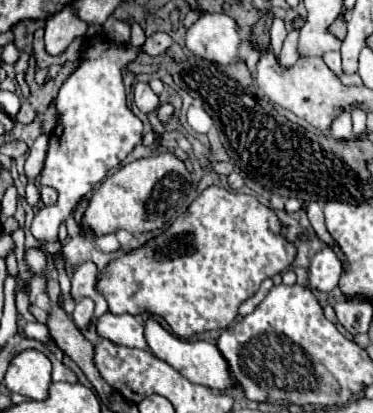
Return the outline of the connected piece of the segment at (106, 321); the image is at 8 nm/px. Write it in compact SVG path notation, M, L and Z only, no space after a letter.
M103 314L97 322L97 332L101 338L107 338L115 344L123 344L129 348L139 348L139 350L149 350L147 340L143 336L145 328L143 324L131 316L131 314Z

